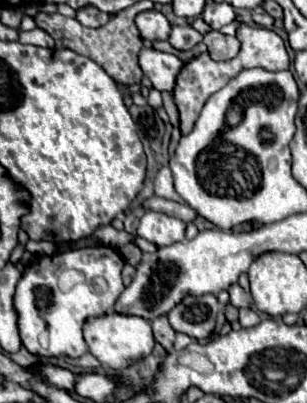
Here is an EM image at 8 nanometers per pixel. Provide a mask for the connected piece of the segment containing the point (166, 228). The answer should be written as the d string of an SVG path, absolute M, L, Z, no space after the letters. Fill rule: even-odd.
M147 211L141 217L137 227L137 235L155 243L155 245L173 245L185 239L185 223L177 217L169 217L165 213Z

